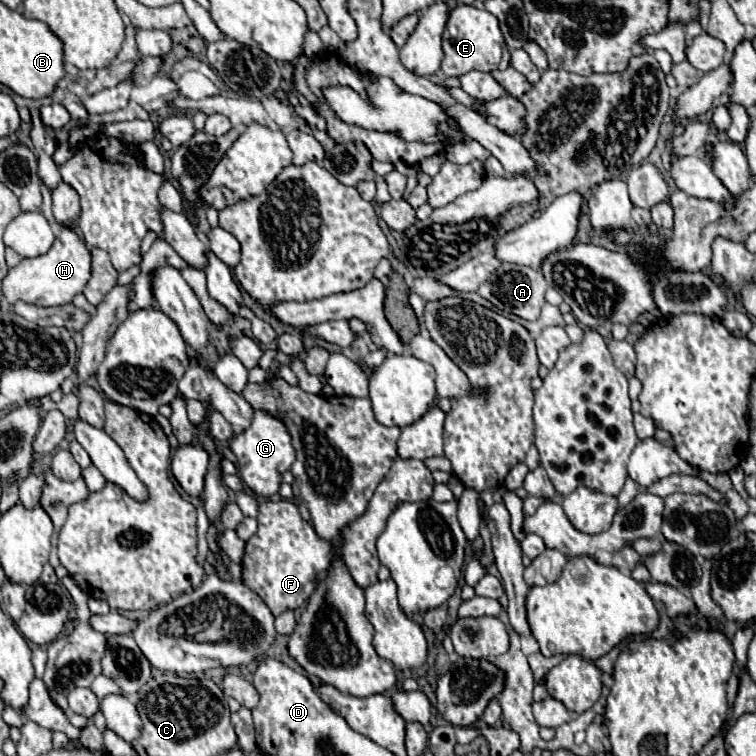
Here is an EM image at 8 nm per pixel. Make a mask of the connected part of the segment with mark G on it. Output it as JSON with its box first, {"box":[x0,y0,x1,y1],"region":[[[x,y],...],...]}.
{"box":[229,411,295,497],"region":[[[255,411],[253,423],[247,431],[243,431],[241,435],[233,437],[229,441],[231,451],[237,457],[237,471],[239,477],[243,479],[243,483],[255,493],[255,495],[263,495],[263,497],[271,497],[279,491],[281,487],[281,477],[283,473],[293,465],[295,461],[295,451],[291,447],[291,435],[287,433],[285,425],[271,417],[265,411]]]}

